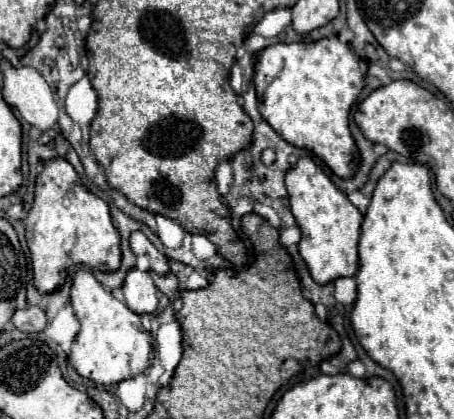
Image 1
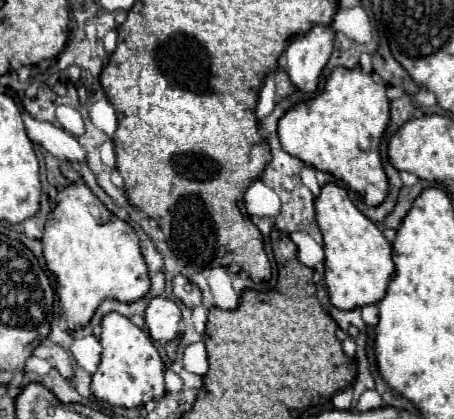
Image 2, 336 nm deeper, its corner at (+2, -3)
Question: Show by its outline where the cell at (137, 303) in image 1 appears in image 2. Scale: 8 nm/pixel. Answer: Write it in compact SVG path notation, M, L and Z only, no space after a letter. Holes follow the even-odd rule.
M153 298L145 312L145 324L155 342L167 344L169 340L175 340L179 336L179 322L181 322L181 310L177 304L169 298Z

